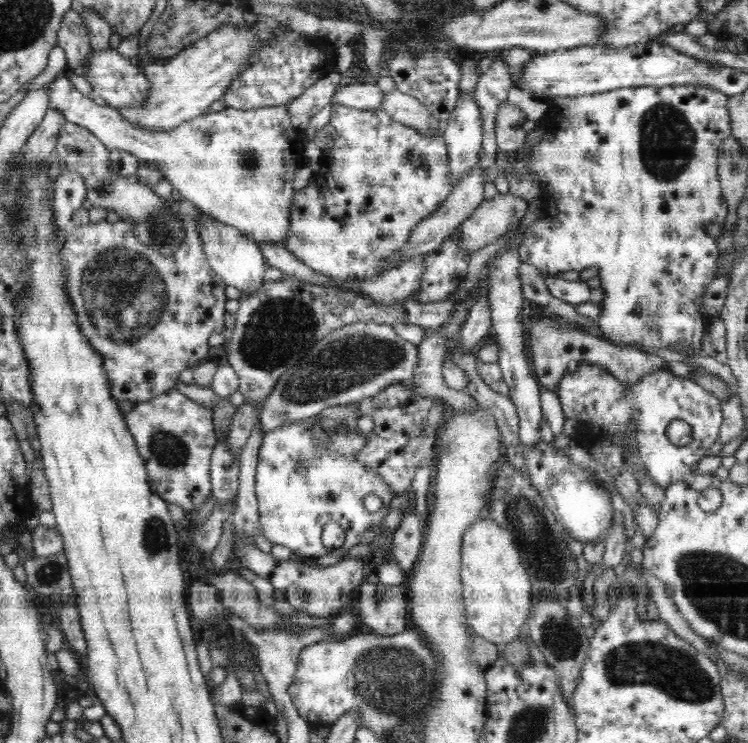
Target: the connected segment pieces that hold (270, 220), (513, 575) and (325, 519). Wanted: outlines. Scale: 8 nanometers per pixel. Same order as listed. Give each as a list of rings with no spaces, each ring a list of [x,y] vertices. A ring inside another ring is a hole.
[[[68,74],[56,77],[47,88],[48,108],[59,110],[66,121],[83,126],[95,134],[108,150],[118,148],[130,152],[141,164],[154,165],[164,173],[174,189],[181,193],[206,215],[224,224],[236,227],[244,236],[256,244],[280,243],[287,237],[290,224],[290,207],[293,197],[294,172],[306,163],[303,156],[305,135],[290,120],[287,104],[250,110],[226,108],[218,112],[202,114],[168,130],[160,132],[145,126],[130,124],[114,107],[98,106],[91,97],[80,93]]]
[[[488,518],[476,519],[463,534],[461,578],[467,624],[499,648],[522,634],[530,614],[532,586],[512,535]]]
[[[314,417],[266,433],[258,453],[255,474],[255,495],[262,534],[270,542],[290,548],[304,561],[332,553],[320,539],[322,529],[328,522],[338,522],[345,532],[343,545],[333,551],[335,556],[344,556],[348,550],[358,546],[364,532],[370,528],[380,536],[384,530],[383,521],[390,512],[388,506],[394,498],[394,491],[384,478],[356,461],[356,453],[368,445],[368,438],[353,430],[328,432],[330,442],[325,448],[317,446],[312,428],[316,428]],[[368,494],[381,498],[383,505],[378,511],[370,512],[364,507],[362,500]]]

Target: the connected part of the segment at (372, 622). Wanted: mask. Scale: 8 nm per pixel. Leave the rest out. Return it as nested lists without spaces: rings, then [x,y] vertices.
[[[365,580],[358,588],[354,607],[360,622],[372,633],[392,636],[407,627],[408,594],[403,585],[383,586]]]

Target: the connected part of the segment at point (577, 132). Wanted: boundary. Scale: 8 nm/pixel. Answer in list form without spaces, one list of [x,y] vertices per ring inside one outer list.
[[[674,85],[674,86],[638,86],[619,88],[616,91],[599,94],[588,94],[574,97],[550,97],[551,104],[548,115],[540,123],[548,126],[548,132],[543,139],[536,142],[531,149],[518,149],[515,159],[510,166],[516,176],[526,180],[540,181],[543,190],[550,190],[550,200],[546,204],[543,214],[528,224],[522,234],[521,245],[518,248],[519,257],[536,267],[541,273],[557,275],[568,270],[581,271],[590,266],[598,268],[598,278],[604,290],[598,328],[602,333],[601,339],[611,343],[636,349],[639,351],[652,350],[653,348],[672,350],[675,347],[688,347],[695,354],[701,353],[705,331],[710,324],[711,317],[702,314],[702,298],[706,288],[716,279],[718,260],[720,254],[716,239],[709,236],[706,226],[710,222],[722,223],[728,214],[728,205],[722,194],[722,186],[717,173],[720,143],[732,135],[730,128],[730,111],[728,111],[729,97],[712,88],[700,85]]]

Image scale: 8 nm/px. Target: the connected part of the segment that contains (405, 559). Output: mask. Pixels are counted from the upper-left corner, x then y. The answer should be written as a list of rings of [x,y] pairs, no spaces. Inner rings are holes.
[[[406,511],[400,525],[393,532],[393,543],[390,553],[400,563],[402,570],[410,573],[415,566],[422,548],[425,522],[415,513]]]

